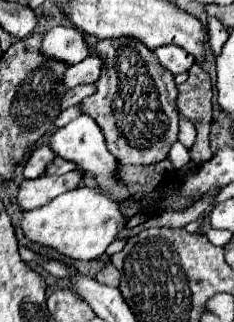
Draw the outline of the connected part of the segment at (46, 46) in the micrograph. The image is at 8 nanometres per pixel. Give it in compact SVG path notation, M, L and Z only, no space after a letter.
M54 26L44 34L40 52L48 58L56 58L58 62L76 64L90 56L90 46L84 42L80 30L72 26Z

